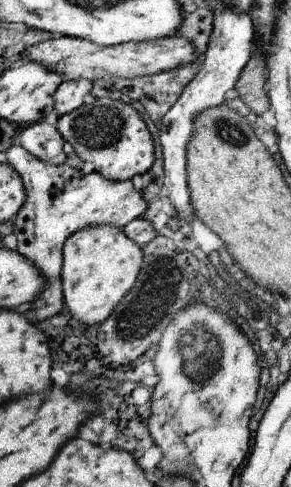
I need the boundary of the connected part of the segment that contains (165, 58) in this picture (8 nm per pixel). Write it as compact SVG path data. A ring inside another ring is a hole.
M165 36L163 40L151 42L129 42L119 46L99 46L91 40L81 38L57 38L43 44L35 44L29 48L21 60L21 64L41 64L47 70L55 70L63 82L73 80L99 80L103 76L117 76L121 80L133 80L141 76L155 76L159 72L169 72L173 68L181 68L183 64L191 64L197 60L195 46L179 36Z

